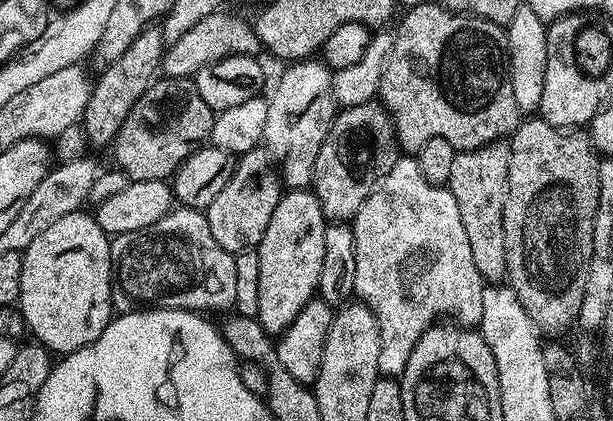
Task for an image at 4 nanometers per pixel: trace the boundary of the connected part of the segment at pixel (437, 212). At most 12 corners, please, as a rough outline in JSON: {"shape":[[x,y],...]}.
{"shape":[[401,156],[350,219],[354,297],[402,375],[485,283],[451,191]]}

